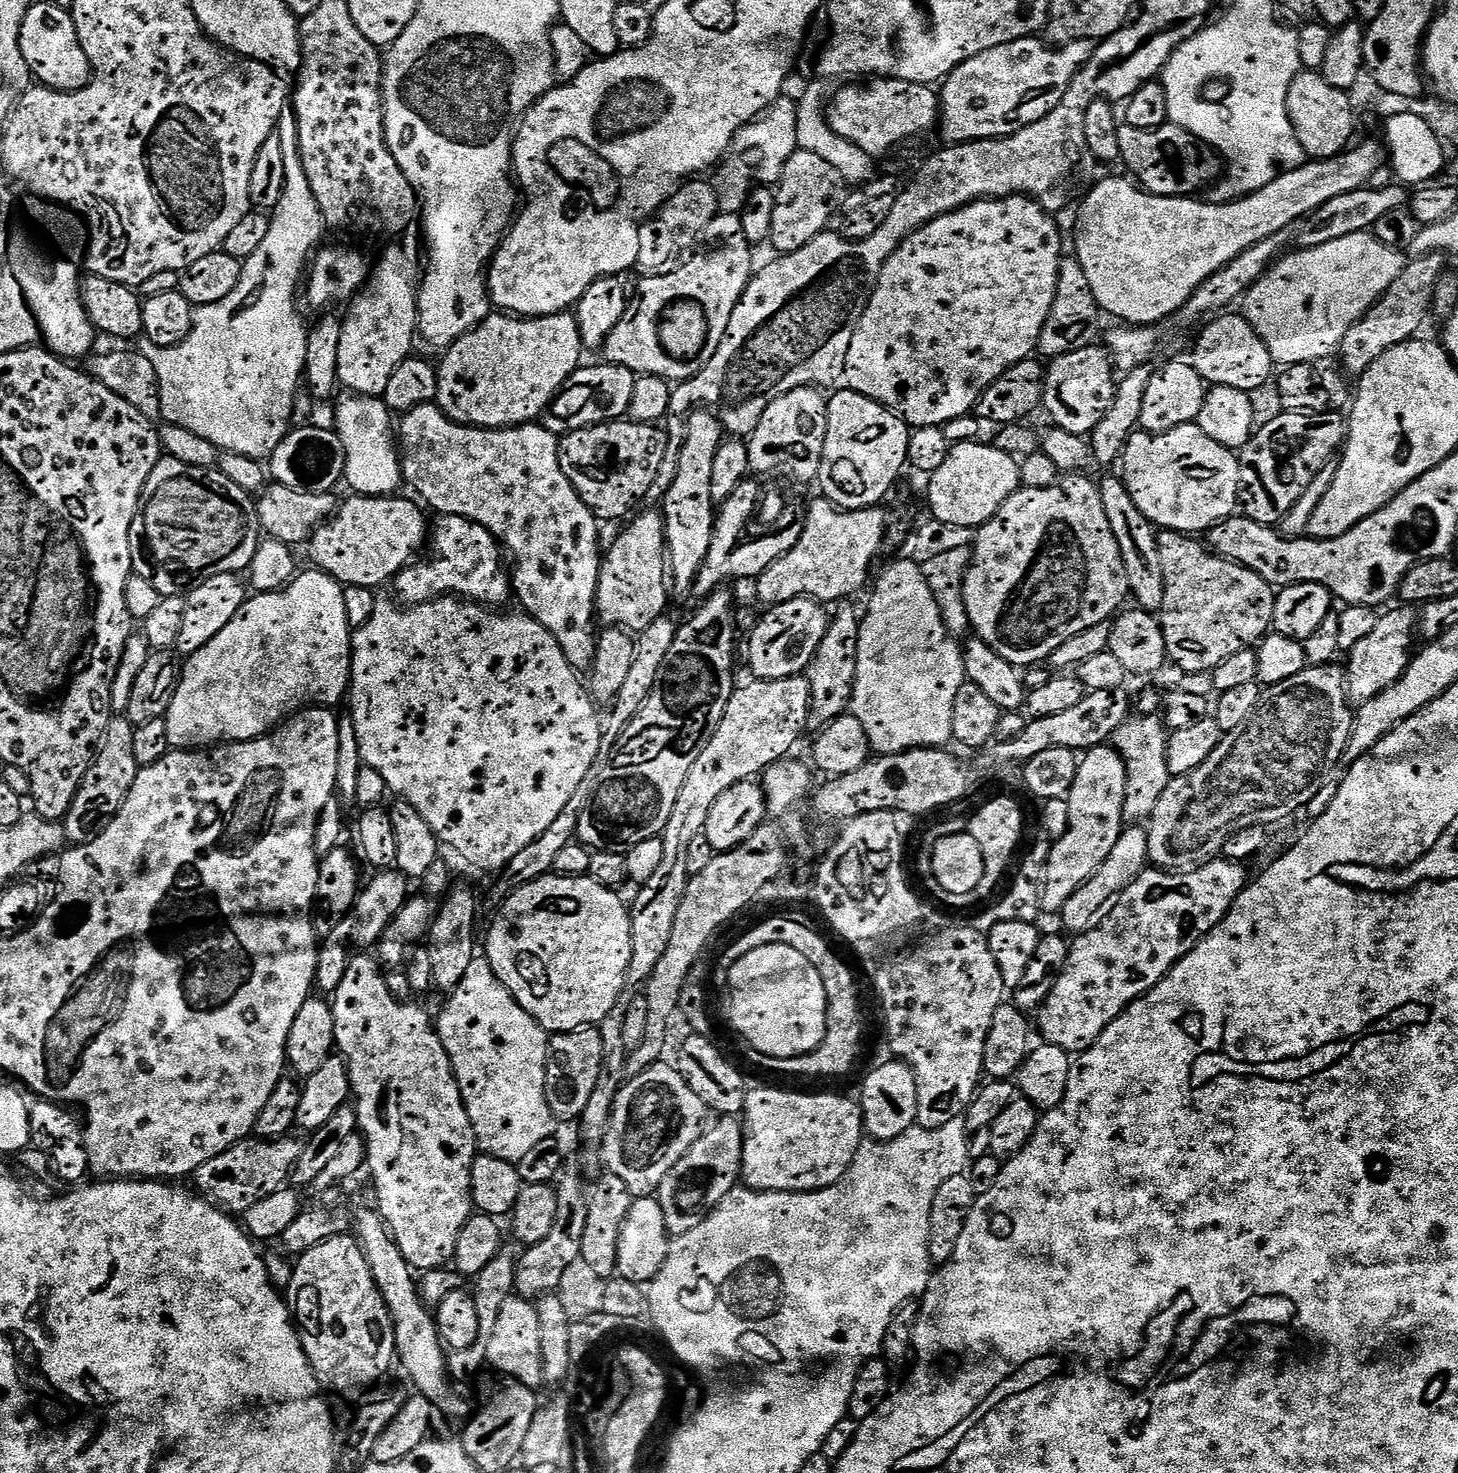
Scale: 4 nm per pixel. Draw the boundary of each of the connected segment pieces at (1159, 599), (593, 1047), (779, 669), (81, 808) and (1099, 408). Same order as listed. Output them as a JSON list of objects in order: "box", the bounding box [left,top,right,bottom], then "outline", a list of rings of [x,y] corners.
[{"box":[1099,475,1166,613],"outline":[[[1119,475],[1108,476],[1099,481],[1102,504],[1106,510],[1106,518],[1110,522],[1110,530],[1118,542],[1118,550],[1122,554],[1122,562],[1126,566],[1126,578],[1131,599],[1137,600],[1139,607],[1145,612],[1159,613],[1164,606],[1166,582],[1162,578],[1162,557],[1158,554],[1157,529],[1144,517],[1142,510],[1134,506],[1134,498],[1130,498],[1130,490],[1124,485]]]},{"box":[546,1027,604,1121],"outline":[[[599,1027],[579,1028],[577,1032],[557,1032],[551,1037],[548,1045],[548,1077],[546,1078],[546,1098],[553,1116],[557,1121],[579,1121],[586,1110],[586,1104],[590,1102],[590,1096],[594,1094],[594,1088],[598,1086],[598,1078],[602,1074],[604,1065],[604,1051],[602,1050],[602,1034]]]},{"box":[748,596,830,680],"outline":[[[799,596],[790,602],[771,605],[748,636],[748,668],[753,672],[751,675],[757,680],[781,680],[807,673],[818,646],[822,646],[822,638],[826,638],[830,612],[824,608],[827,607],[811,596]]]},{"box":[62,718,141,845],"outline":[[[113,718],[108,721],[104,735],[86,778],[62,821],[64,839],[69,845],[88,844],[100,833],[100,829],[115,818],[118,810],[126,802],[134,786],[134,778],[140,773],[141,766],[134,759],[134,734],[136,728],[126,718]]]},{"box":[1042,347,1118,436],"outline":[[[1107,347],[1079,348],[1070,354],[1055,357],[1047,365],[1042,408],[1043,411],[1048,411],[1055,427],[1075,436],[1088,436],[1102,422],[1104,415],[1116,401],[1117,387],[1118,376]]]}]

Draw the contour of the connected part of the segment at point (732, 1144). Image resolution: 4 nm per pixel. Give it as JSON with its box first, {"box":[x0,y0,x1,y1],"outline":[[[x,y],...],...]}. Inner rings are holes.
{"box":[658,1118,744,1237],"outline":[[[720,1118],[720,1119],[717,1119],[717,1121],[718,1121],[718,1122],[717,1122],[717,1124],[716,1124],[716,1125],[714,1125],[714,1126],[713,1126],[713,1128],[712,1128],[712,1125],[711,1125],[711,1127],[709,1127],[709,1128],[708,1128],[708,1129],[707,1129],[707,1131],[705,1131],[705,1133],[704,1133],[704,1135],[703,1135],[703,1136],[701,1136],[701,1137],[700,1137],[700,1140],[699,1140],[699,1141],[698,1141],[698,1142],[696,1142],[696,1143],[695,1143],[695,1144],[694,1144],[694,1146],[693,1146],[693,1147],[692,1147],[692,1148],[691,1148],[691,1149],[690,1149],[690,1150],[689,1150],[689,1151],[688,1151],[688,1153],[686,1153],[686,1155],[685,1155],[685,1156],[683,1156],[683,1157],[682,1157],[682,1158],[681,1158],[681,1160],[680,1160],[680,1161],[679,1161],[679,1162],[678,1162],[678,1166],[676,1166],[676,1167],[675,1167],[675,1168],[674,1168],[674,1170],[672,1170],[672,1171],[671,1171],[671,1172],[670,1172],[670,1174],[669,1174],[669,1175],[668,1175],[668,1176],[667,1176],[667,1178],[665,1178],[665,1180],[664,1180],[664,1181],[663,1181],[663,1182],[661,1182],[661,1183],[660,1183],[660,1187],[659,1187],[659,1189],[658,1189],[658,1199],[659,1199],[659,1201],[660,1201],[660,1205],[661,1205],[661,1206],[662,1206],[662,1210],[663,1210],[663,1211],[664,1211],[664,1217],[665,1217],[665,1218],[666,1218],[666,1224],[667,1224],[667,1226],[668,1226],[668,1230],[669,1230],[669,1233],[671,1233],[671,1235],[672,1235],[672,1236],[673,1236],[673,1237],[677,1237],[677,1236],[681,1236],[681,1235],[682,1235],[682,1234],[686,1234],[686,1233],[687,1233],[687,1232],[689,1232],[689,1231],[690,1231],[690,1230],[694,1230],[694,1226],[698,1226],[698,1225],[699,1225],[699,1224],[701,1224],[701,1223],[702,1223],[702,1222],[703,1222],[703,1220],[704,1220],[704,1219],[705,1219],[705,1218],[706,1218],[706,1217],[707,1217],[707,1216],[708,1216],[708,1215],[709,1215],[709,1214],[710,1214],[710,1213],[712,1213],[712,1211],[713,1211],[713,1210],[714,1210],[714,1209],[715,1209],[715,1208],[716,1208],[716,1207],[718,1207],[718,1205],[719,1205],[719,1204],[720,1204],[720,1203],[721,1203],[721,1202],[722,1202],[722,1198],[726,1198],[726,1194],[730,1194],[730,1193],[731,1193],[731,1192],[732,1192],[732,1190],[733,1190],[733,1188],[735,1188],[735,1187],[737,1187],[737,1185],[739,1185],[739,1184],[740,1184],[740,1183],[741,1183],[741,1180],[742,1180],[742,1169],[743,1169],[743,1166],[744,1166],[744,1126],[743,1126],[743,1123],[741,1123],[741,1121],[740,1121],[740,1120],[739,1120],[739,1119],[736,1119],[736,1118]],[[696,1180],[697,1180],[697,1182],[698,1182],[698,1183],[700,1183],[700,1184],[708,1184],[708,1185],[706,1185],[706,1186],[705,1186],[705,1188],[700,1188],[700,1189],[698,1189],[698,1190],[697,1190],[697,1192],[696,1192]]]}

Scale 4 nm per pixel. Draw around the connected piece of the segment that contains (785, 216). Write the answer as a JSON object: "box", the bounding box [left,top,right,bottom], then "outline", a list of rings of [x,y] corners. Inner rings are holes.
{"box":[770,150,846,254],"outline":[[[797,150],[789,161],[786,162],[785,168],[778,176],[778,182],[780,182],[780,188],[777,187],[775,189],[776,194],[776,205],[774,206],[774,218],[772,219],[772,239],[770,241],[771,247],[776,247],[775,250],[777,253],[780,254],[787,254],[789,252],[796,252],[802,246],[806,246],[809,244],[813,238],[815,238],[819,232],[825,231],[829,227],[828,224],[832,220],[832,215],[836,212],[836,207],[839,204],[842,204],[842,201],[845,199],[846,196],[846,185],[844,179],[842,178],[842,174],[838,174],[838,170],[834,170],[834,166],[830,166],[830,162],[826,162],[826,158],[818,158],[818,154],[810,154],[809,152],[803,150]]]}

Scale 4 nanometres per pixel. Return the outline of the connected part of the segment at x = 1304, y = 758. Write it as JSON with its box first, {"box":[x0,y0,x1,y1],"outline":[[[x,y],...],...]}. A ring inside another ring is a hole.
{"box":[1149,666,1354,872],"outline":[[[1309,666],[1302,670],[1302,674],[1286,678],[1286,682],[1271,685],[1255,715],[1241,731],[1245,732],[1220,761],[1217,759],[1213,764],[1206,763],[1188,776],[1169,779],[1150,817],[1149,861],[1166,872],[1196,872],[1213,858],[1219,857],[1228,838],[1237,832],[1249,832],[1251,828],[1290,819],[1319,794],[1320,788],[1316,783],[1327,772],[1334,771],[1340,759],[1345,759],[1353,727],[1354,708],[1350,703],[1346,676],[1336,666]]]}

